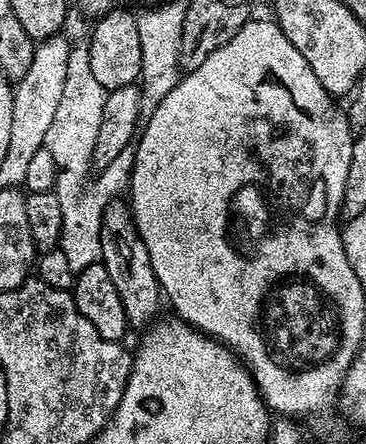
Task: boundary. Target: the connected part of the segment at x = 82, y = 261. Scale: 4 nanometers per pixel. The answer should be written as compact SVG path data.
M71 46L64 90L51 126L46 132L43 148L52 155L57 170L52 192L60 203L58 248L69 260L74 275L101 262L101 217L105 202L98 199L83 201L83 185L88 169L91 170L92 167L94 144L102 125L102 112L105 111L107 94L108 91L98 83L91 70L87 46Z

